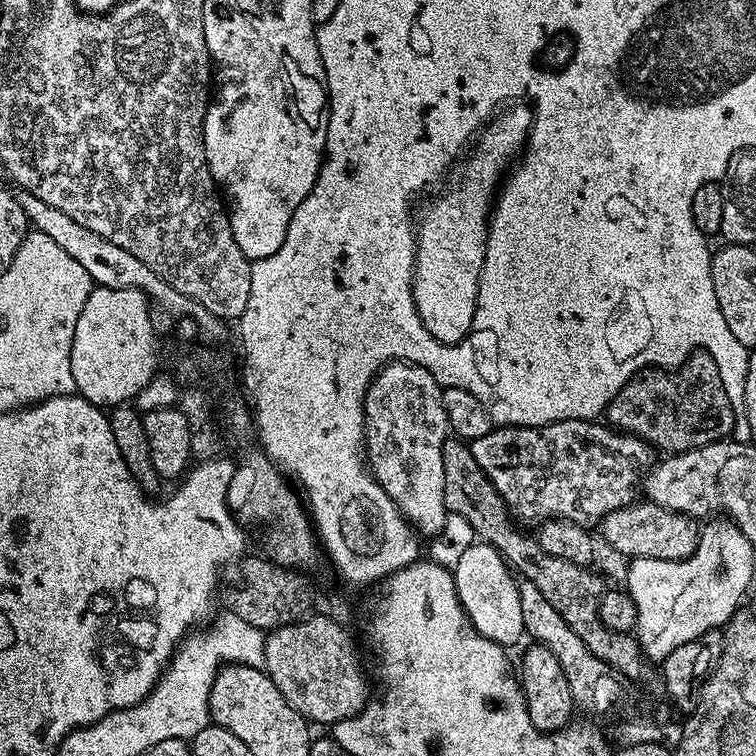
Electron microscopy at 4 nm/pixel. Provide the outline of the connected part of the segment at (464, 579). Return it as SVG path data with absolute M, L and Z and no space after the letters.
M477 541L462 554L452 573L459 600L476 632L505 648L511 648L523 638L525 628L518 582L507 560L496 548Z

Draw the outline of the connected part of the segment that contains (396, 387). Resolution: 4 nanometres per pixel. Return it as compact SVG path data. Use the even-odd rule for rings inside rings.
M389 362L372 379L362 401L363 451L368 471L390 494L396 509L421 537L437 536L450 515L444 501L444 475L442 474L442 446L449 439L450 429L444 409L444 388L430 370L407 362Z

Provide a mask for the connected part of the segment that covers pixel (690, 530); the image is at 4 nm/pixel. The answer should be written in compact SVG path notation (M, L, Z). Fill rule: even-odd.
M634 502L604 516L600 523L607 544L627 558L662 558L684 560L696 549L698 524L693 517L682 512L671 512L651 502Z

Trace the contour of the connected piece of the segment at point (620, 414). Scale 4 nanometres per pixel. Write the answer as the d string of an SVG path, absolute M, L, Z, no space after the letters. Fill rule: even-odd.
M697 350L689 354L684 363L663 374L644 374L639 378L628 380L626 386L622 386L622 390L618 390L618 394L608 403L606 420L611 427L640 437L651 444L653 449L660 451L661 448L661 453L688 452L691 448L701 448L712 444L715 440L733 435L732 427L735 426L736 420L738 424L738 412L730 406L730 400L726 398L726 386L722 386L722 378L718 374L714 358L710 358L710 354L706 351Z

